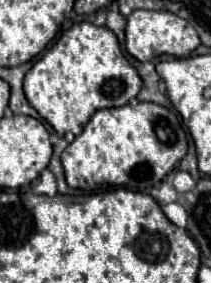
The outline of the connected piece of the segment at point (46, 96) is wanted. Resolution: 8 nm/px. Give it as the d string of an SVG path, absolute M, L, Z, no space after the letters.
M82 21L72 25L40 57L24 77L24 93L30 105L44 117L58 135L72 131L80 135L94 111L122 107L142 89L138 71L124 57L116 35L108 27Z

